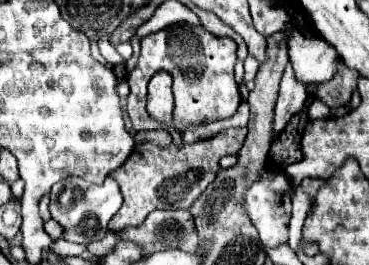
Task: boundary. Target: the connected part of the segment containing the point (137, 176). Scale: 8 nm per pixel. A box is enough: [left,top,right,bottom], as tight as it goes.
[109,127,247,231]

